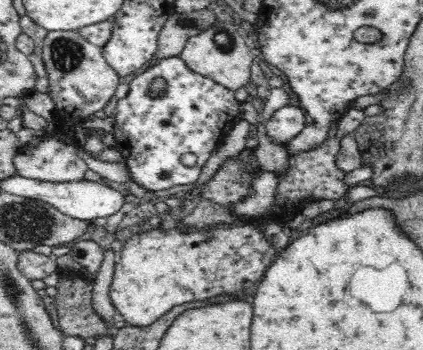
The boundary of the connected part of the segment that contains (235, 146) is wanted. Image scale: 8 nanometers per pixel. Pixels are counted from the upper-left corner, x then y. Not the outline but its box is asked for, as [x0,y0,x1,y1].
[195,120,251,187]

